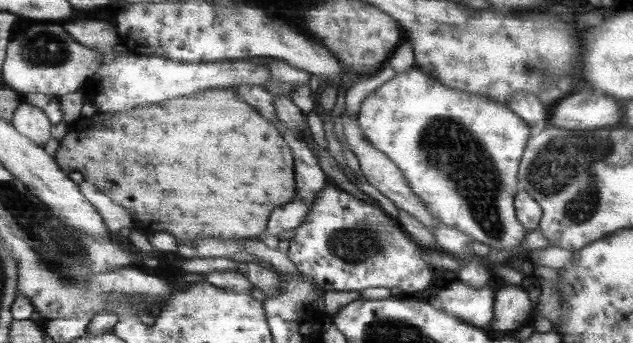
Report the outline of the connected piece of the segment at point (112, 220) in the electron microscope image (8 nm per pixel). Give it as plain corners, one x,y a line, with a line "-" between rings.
83,180
78,184
80,192
86,196
86,200
90,200
92,206
96,206
98,214
104,218
108,230
113,234
114,239
121,228
130,228
134,225
132,216
129,211
113,203
109,197
106,197
97,187

